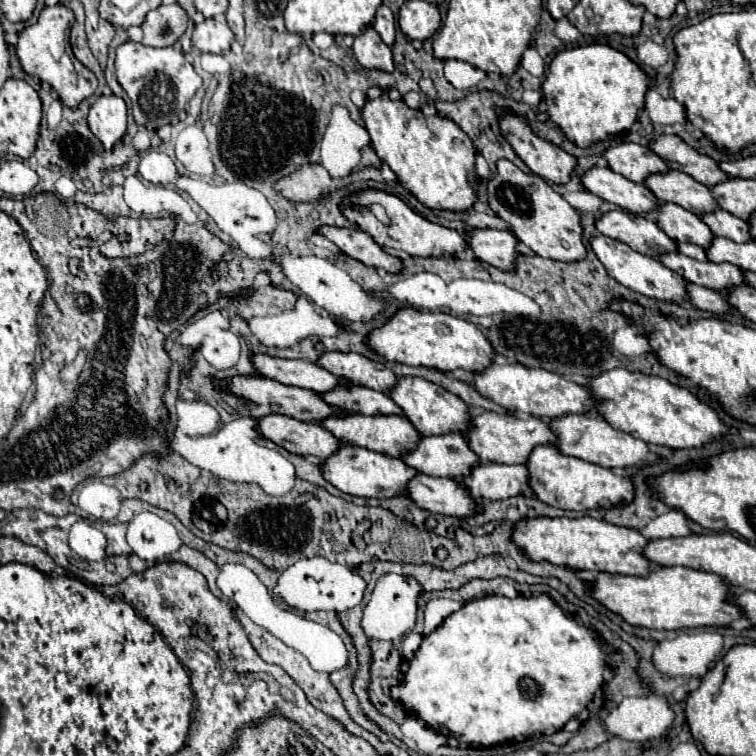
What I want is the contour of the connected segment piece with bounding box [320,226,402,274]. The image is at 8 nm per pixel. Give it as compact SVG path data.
M324 226L320 230L322 236L326 236L330 242L334 242L346 256L372 266L372 268L382 268L392 274L402 272L402 260L398 256L392 256L378 246L370 234L358 230L358 228L334 228L334 226Z

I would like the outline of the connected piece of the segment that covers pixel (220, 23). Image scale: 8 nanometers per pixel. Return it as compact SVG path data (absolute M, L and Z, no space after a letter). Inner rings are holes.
M210 18L200 24L196 24L192 32L192 46L198 52L210 52L210 54L222 54L230 50L230 44L234 40L232 30L228 24L220 18Z

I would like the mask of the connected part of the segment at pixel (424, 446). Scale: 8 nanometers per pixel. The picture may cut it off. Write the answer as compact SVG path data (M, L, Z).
M440 434L426 436L420 440L418 448L402 456L404 462L428 476L450 476L464 478L480 464L478 454L468 446L464 434Z

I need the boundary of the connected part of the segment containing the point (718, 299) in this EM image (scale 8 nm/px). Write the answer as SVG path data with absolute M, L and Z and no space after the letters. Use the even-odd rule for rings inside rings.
M688 284L688 296L690 296L690 302L700 308L700 310L708 310L712 314L726 314L726 312L732 312L734 308L728 304L726 296L716 292L716 290L710 290L710 288L702 288L702 286L696 286L696 284Z

